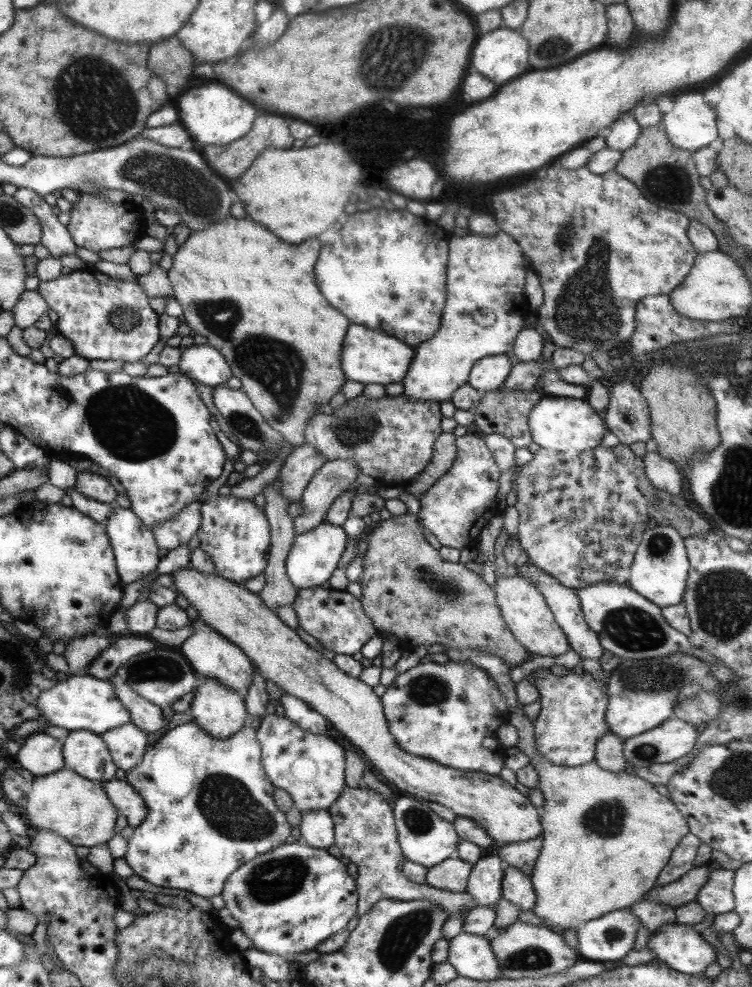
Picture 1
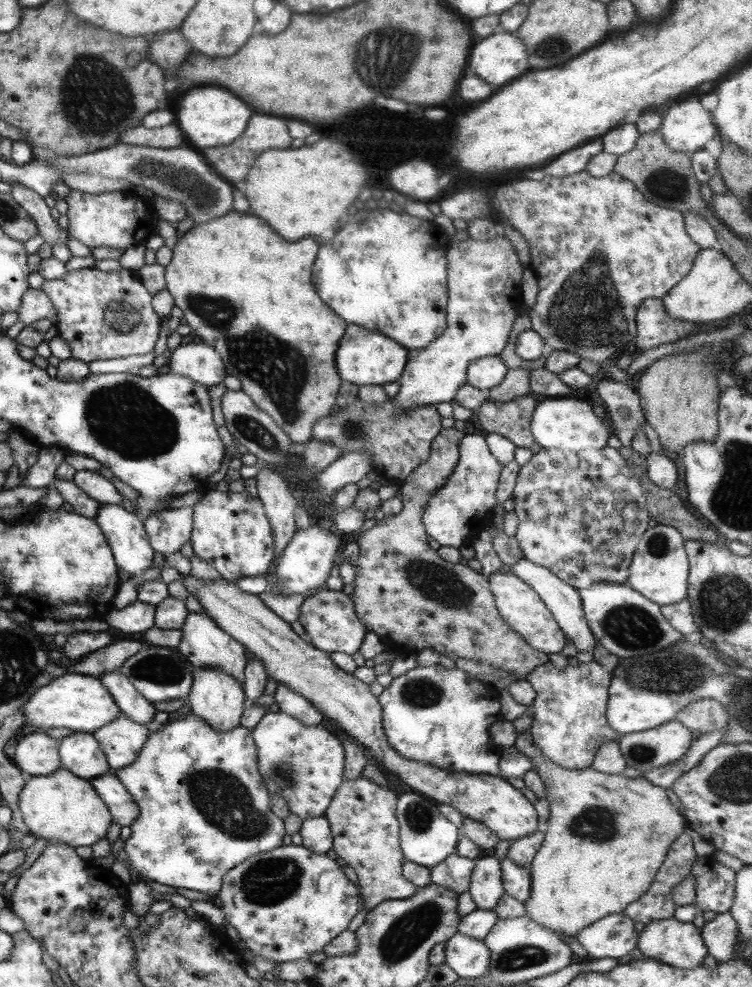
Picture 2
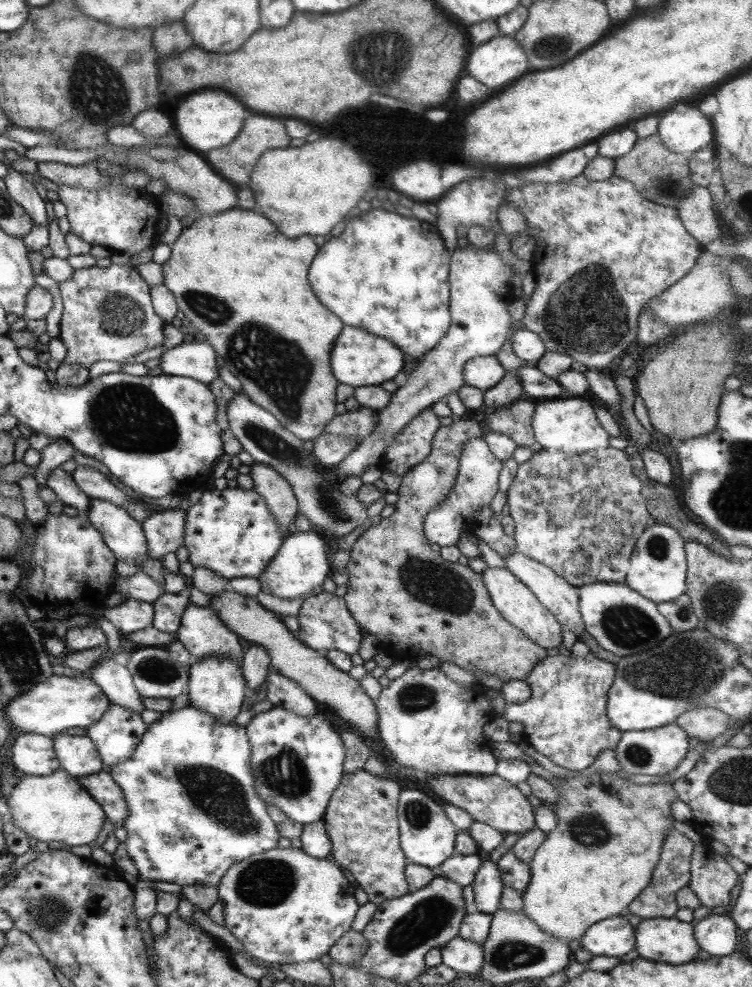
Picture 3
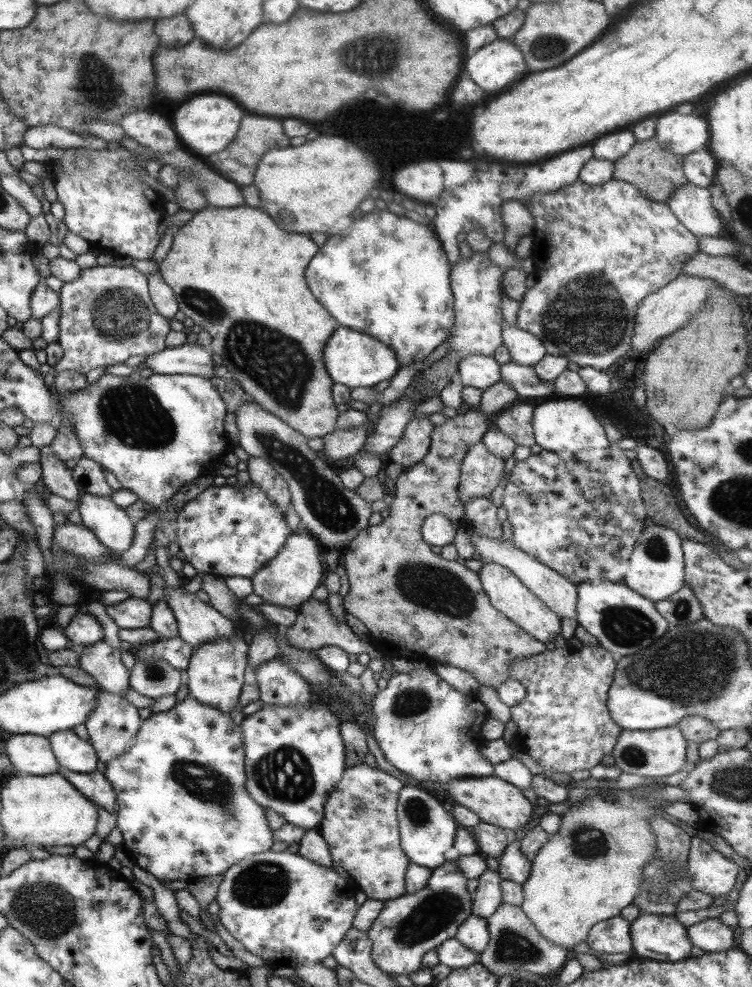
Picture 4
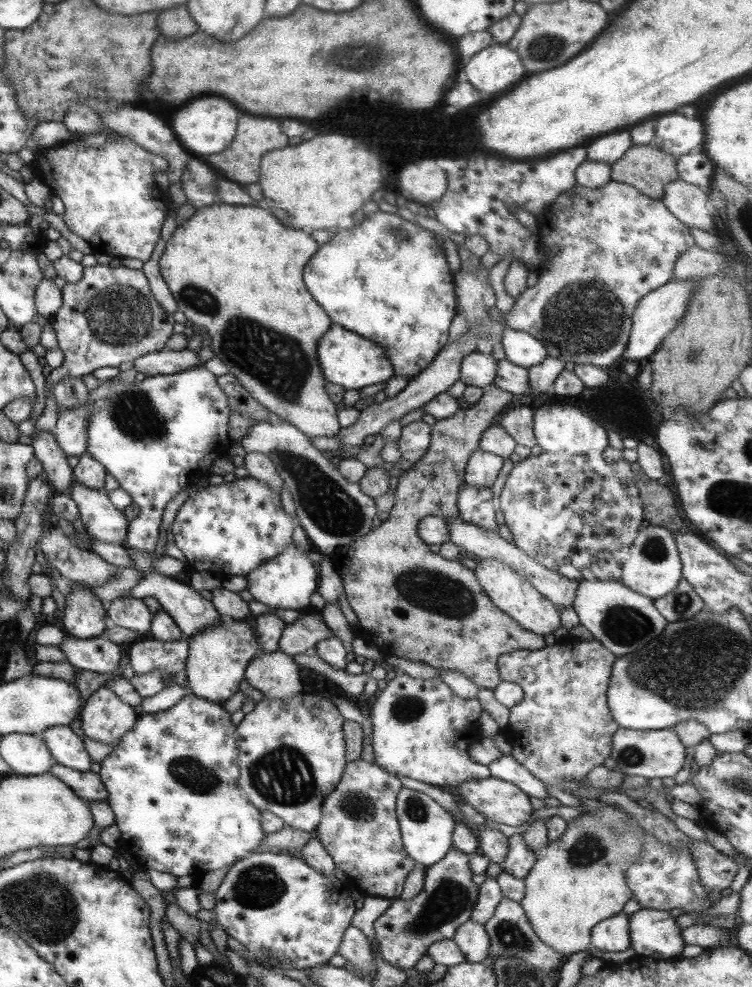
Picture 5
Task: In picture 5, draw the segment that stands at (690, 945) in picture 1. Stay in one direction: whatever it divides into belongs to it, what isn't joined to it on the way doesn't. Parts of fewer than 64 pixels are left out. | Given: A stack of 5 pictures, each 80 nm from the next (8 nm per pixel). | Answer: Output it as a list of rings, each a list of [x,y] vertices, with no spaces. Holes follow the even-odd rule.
[[[641,907],[628,916],[630,947],[641,957],[679,958],[684,947],[680,934],[668,911]]]

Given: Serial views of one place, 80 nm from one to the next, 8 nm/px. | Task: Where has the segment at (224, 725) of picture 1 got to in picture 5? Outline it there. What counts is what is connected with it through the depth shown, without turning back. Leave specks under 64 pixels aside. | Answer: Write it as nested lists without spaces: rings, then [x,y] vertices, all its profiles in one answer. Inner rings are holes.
[[[221,616],[214,624],[197,631],[187,642],[185,676],[190,693],[197,698],[223,706],[225,700],[238,690],[247,664],[258,656],[256,634],[247,623],[230,616]]]

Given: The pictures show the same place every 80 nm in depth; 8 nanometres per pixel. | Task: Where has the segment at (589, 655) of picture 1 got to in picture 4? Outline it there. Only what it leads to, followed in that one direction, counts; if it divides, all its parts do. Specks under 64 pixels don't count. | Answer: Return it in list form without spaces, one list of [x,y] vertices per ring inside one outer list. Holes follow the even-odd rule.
[[[469,531],[469,540],[474,552],[482,562],[498,564],[508,568],[545,606],[548,606],[561,619],[576,618],[576,585],[559,576],[532,556],[519,550],[513,543],[501,539],[487,538],[475,531]]]

